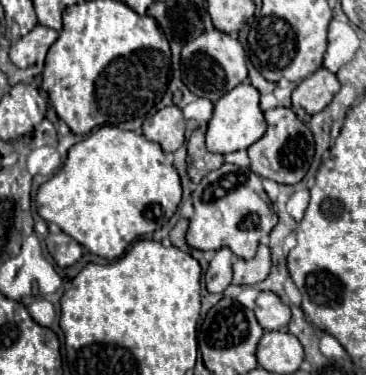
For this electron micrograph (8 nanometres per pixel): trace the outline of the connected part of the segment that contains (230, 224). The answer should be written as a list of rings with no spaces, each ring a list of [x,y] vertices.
[[[223,163],[219,169],[209,171],[201,183],[197,185],[197,189],[193,191],[193,207],[195,207],[195,215],[189,219],[189,229],[187,229],[187,245],[199,251],[209,251],[209,249],[221,249],[221,247],[229,247],[237,257],[241,259],[251,259],[257,251],[259,239],[263,235],[269,235],[269,231],[273,229],[271,223],[271,209],[261,185],[261,177],[255,175],[249,169],[243,169],[239,165],[231,165],[231,163]]]

